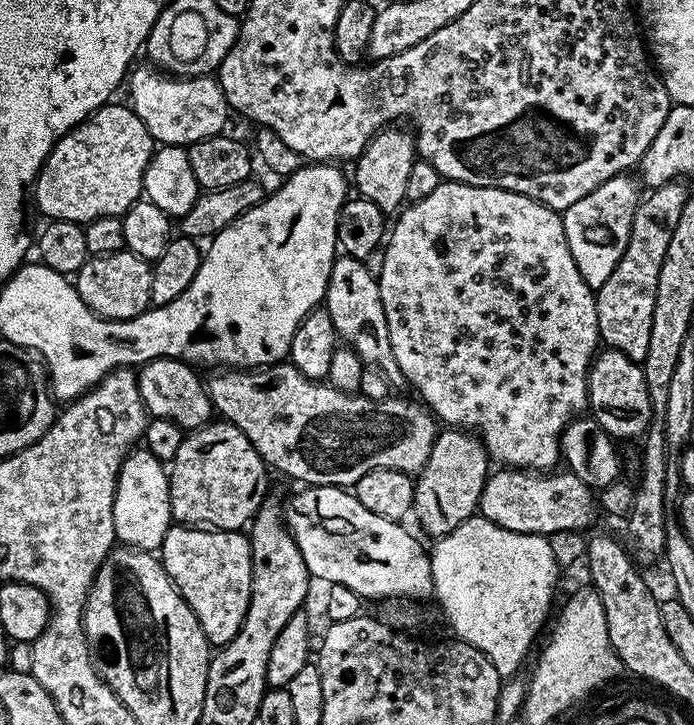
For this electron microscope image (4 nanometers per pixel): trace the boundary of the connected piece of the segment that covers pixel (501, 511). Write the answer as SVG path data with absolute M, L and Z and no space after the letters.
M501 467L489 475L486 486L482 490L482 498L478 509L479 515L485 516L490 522L502 526L506 530L514 530L518 534L534 534L550 536L555 531L570 530L583 533L598 517L598 500L593 489L567 470L552 470L545 474L540 470L521 470L518 468Z

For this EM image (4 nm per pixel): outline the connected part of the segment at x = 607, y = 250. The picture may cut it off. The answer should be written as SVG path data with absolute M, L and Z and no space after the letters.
M631 175L610 177L606 182L602 182L602 186L586 194L586 198L578 198L574 206L563 209L562 212L570 254L578 266L578 274L582 274L586 286L593 290L600 288L602 282L606 282L606 278L614 274L614 266L618 266L626 250L626 242L630 242L630 226L634 222L634 214L641 202L642 192L637 181L632 181L628 176Z

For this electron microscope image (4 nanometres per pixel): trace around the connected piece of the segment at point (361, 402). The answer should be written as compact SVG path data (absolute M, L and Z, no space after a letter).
M290 362L217 372L220 372L217 376L207 377L206 380L213 409L219 415L221 412L227 423L250 438L254 450L258 450L269 469L277 468L282 475L301 480L299 483L304 486L354 486L362 474L375 468L416 474L426 458L430 458L430 450L436 444L438 421L423 403L415 399L371 400L354 392L339 392L327 382L307 380Z

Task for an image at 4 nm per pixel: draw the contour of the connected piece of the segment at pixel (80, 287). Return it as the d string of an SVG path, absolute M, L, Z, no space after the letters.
M130 251L111 252L101 256L89 255L88 261L74 273L74 283L82 302L94 310L96 316L101 316L107 320L129 320L138 314L148 311L152 304L150 294L150 282L152 281L152 264L143 260Z

